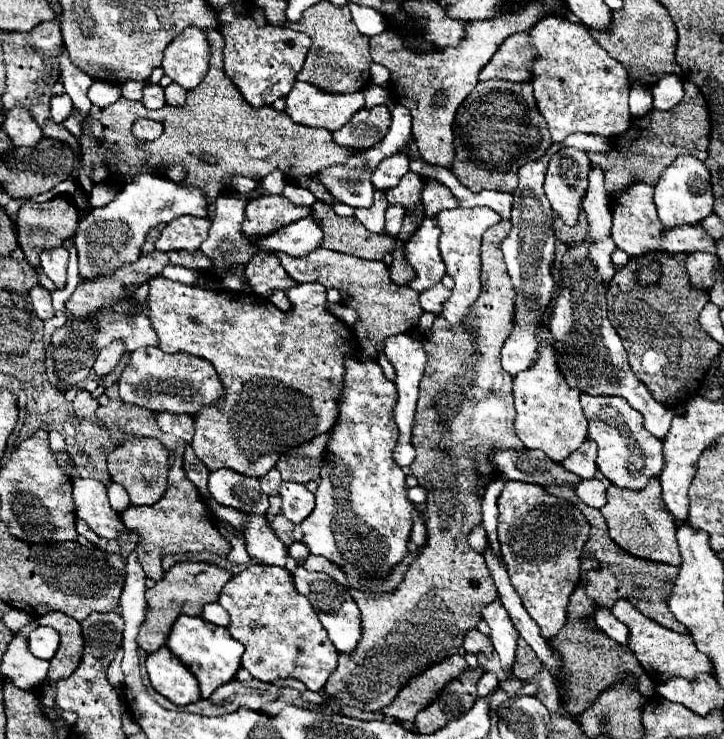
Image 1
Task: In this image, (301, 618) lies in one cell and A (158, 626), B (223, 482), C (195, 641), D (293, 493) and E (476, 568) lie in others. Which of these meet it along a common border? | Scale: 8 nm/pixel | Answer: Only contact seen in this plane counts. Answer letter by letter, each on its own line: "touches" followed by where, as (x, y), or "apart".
A: touches (222, 587)
B: touches (272, 565)
C: touches (239, 641)
D: apart
E: touches (332, 671)

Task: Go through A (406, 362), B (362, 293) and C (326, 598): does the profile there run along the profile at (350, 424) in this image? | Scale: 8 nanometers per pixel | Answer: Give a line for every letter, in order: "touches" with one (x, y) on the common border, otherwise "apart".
A: touches (396, 424)
B: touches (366, 354)
C: touches (307, 547)

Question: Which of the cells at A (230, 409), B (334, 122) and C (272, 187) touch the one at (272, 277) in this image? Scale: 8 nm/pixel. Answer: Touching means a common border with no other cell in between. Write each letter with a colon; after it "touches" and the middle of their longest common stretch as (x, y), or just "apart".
A: touches (260, 294)
B: apart
C: apart

